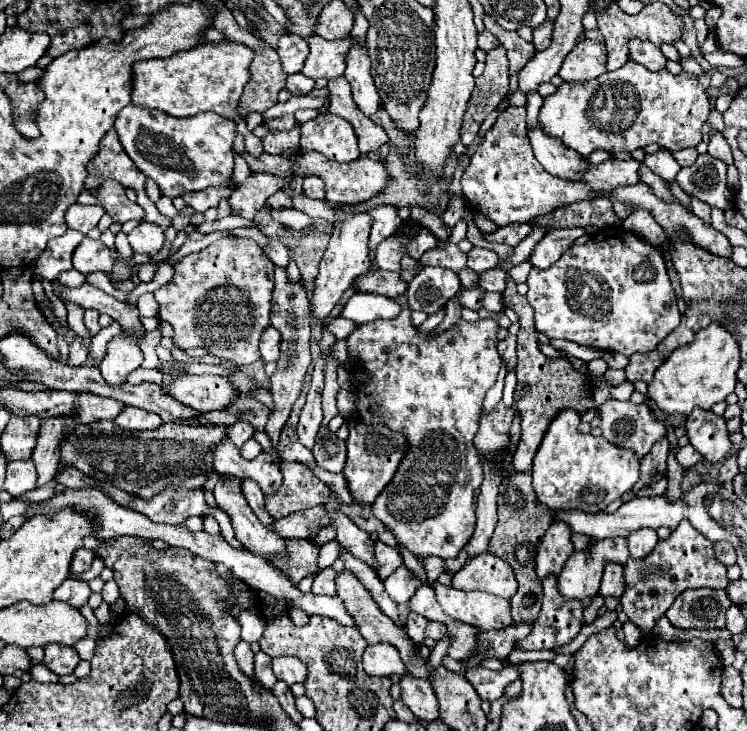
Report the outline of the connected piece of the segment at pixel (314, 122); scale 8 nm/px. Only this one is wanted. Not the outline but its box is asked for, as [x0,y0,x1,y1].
[301,113,361,161]

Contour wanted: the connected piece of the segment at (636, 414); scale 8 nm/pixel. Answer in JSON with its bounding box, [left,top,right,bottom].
[599,397,665,459]

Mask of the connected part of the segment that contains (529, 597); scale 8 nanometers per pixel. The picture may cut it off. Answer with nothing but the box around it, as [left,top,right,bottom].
[489,471,553,625]

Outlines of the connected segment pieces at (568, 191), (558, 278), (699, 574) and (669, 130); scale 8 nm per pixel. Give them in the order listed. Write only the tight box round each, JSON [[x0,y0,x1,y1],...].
[[461,107,591,227],[527,233,681,357],[621,521,727,633],[539,59,711,157]]

